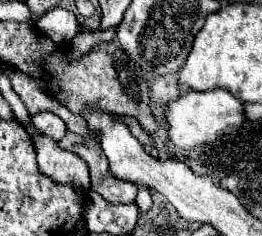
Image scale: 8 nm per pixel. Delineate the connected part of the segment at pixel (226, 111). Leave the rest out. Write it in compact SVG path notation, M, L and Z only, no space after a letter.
M217 88L207 92L187 92L179 100L167 104L167 122L169 122L169 136L181 148L195 148L203 142L215 142L223 134L237 132L245 122L245 108L243 102L233 96L231 92Z

